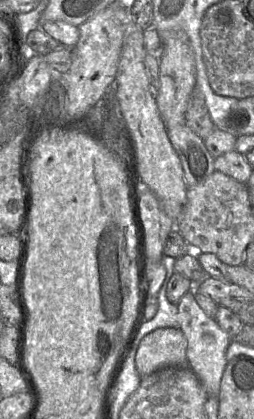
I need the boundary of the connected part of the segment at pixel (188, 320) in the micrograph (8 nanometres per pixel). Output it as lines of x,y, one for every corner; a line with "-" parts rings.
193,292
185,294
177,304
179,329
187,339
187,364
201,381
207,396
218,399
221,380
228,364
226,351
231,339
215,319
208,317
197,303

